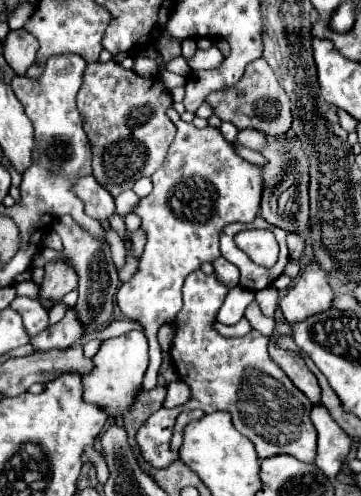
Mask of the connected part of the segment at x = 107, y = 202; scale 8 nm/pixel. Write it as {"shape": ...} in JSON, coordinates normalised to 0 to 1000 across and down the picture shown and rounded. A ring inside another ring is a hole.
{"shape":[[[255,353],[222,357],[199,373],[199,385],[205,385],[205,393],[216,393],[233,405],[238,433],[249,433],[249,438],[260,438],[271,446],[277,442],[294,446],[299,433],[310,433],[316,421],[321,421],[310,393],[294,381],[283,381]]]}

